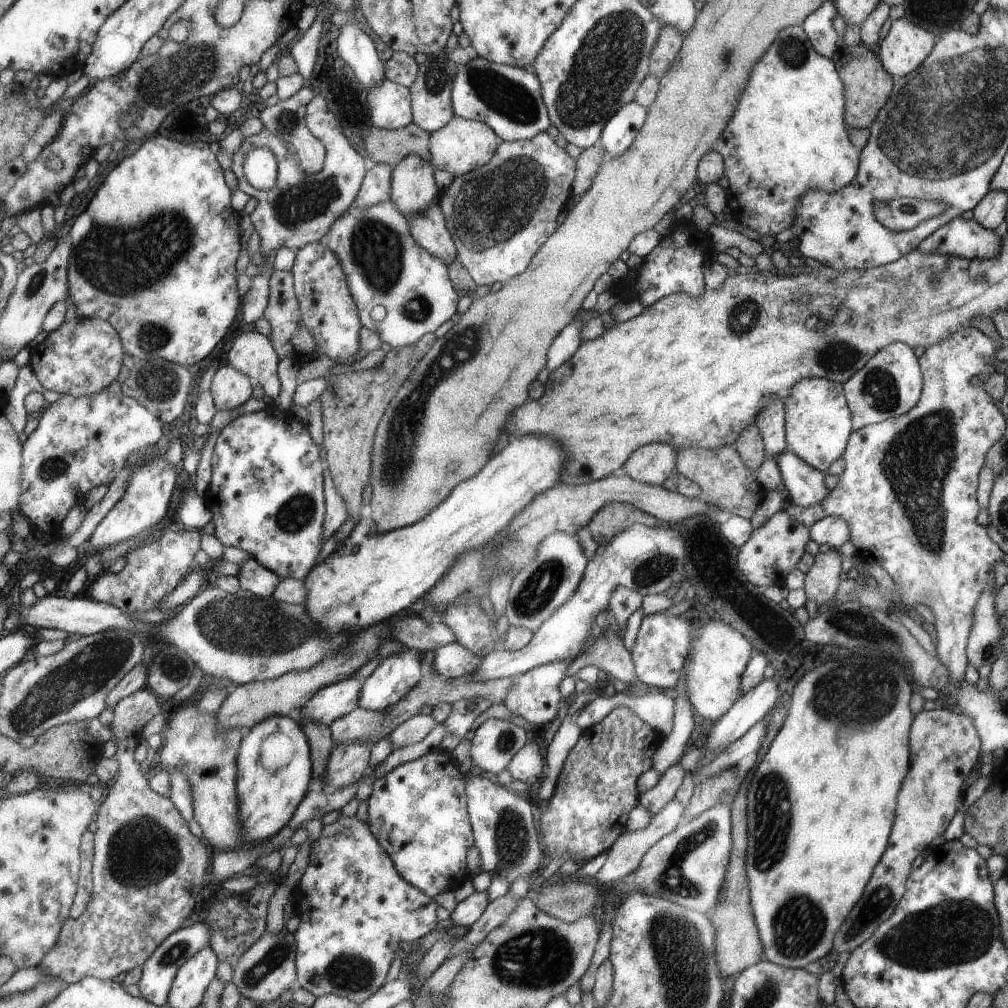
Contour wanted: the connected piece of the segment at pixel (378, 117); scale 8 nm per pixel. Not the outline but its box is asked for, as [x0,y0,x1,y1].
[366,78,412,129]

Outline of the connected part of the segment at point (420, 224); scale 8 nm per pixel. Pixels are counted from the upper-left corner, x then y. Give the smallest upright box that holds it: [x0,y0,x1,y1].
[407,191,456,266]

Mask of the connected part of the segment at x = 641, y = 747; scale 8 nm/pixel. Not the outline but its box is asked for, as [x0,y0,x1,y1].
[539,707,659,864]

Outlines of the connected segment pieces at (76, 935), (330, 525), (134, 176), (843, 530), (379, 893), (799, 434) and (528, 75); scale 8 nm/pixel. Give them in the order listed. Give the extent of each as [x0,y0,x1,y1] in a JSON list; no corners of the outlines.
[[38,686,209,985],[323,470,348,540],[69,136,240,366],[809,515,850,548],[290,814,438,1004],[784,377,854,472],[450,57,550,141]]

